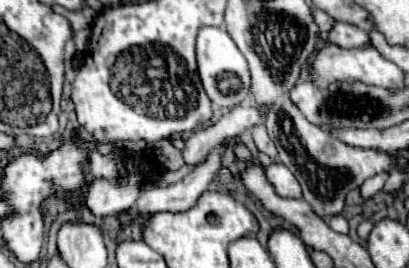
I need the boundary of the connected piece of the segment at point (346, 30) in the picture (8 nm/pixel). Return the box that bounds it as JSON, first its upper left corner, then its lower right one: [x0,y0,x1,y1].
[329,23,369,47]

